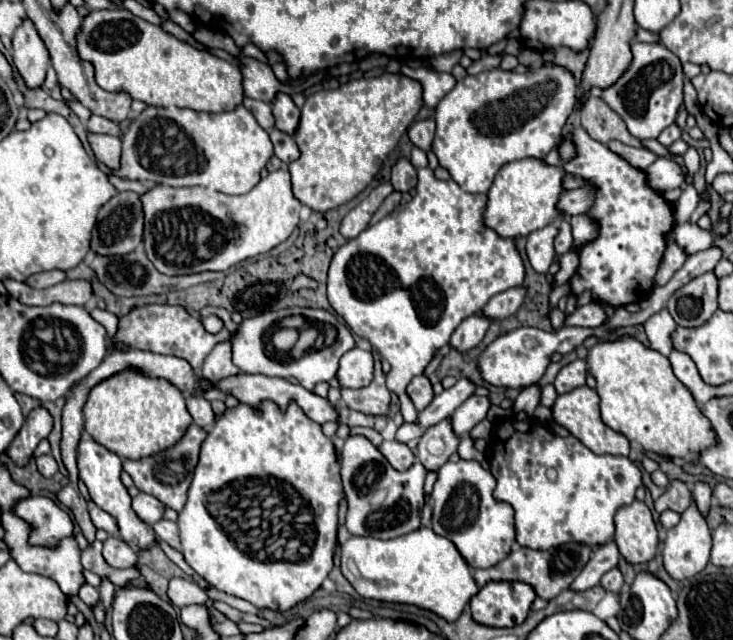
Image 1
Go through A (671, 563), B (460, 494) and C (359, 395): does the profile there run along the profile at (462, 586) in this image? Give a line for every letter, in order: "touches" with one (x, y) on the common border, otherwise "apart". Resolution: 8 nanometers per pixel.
A: apart
B: touches (454, 546)
C: apart

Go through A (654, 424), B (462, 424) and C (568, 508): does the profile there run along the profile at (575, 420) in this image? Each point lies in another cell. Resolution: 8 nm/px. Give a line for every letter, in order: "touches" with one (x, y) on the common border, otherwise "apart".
A: touches (607, 424)
B: apart
C: touches (595, 452)

